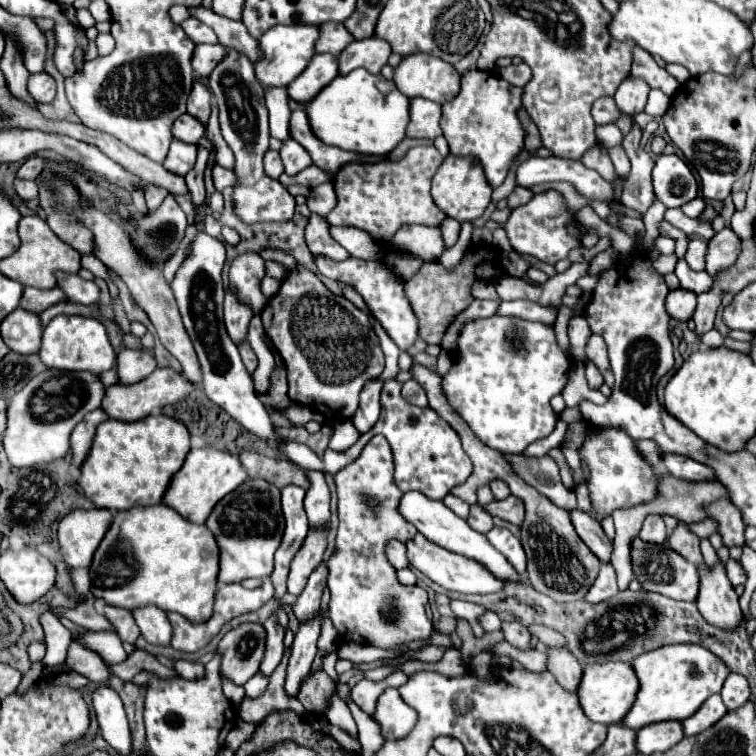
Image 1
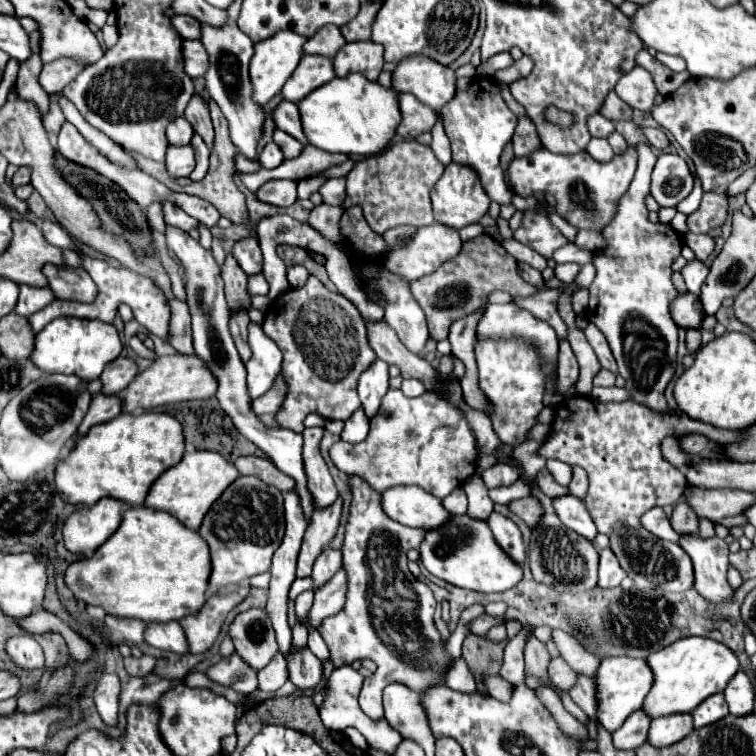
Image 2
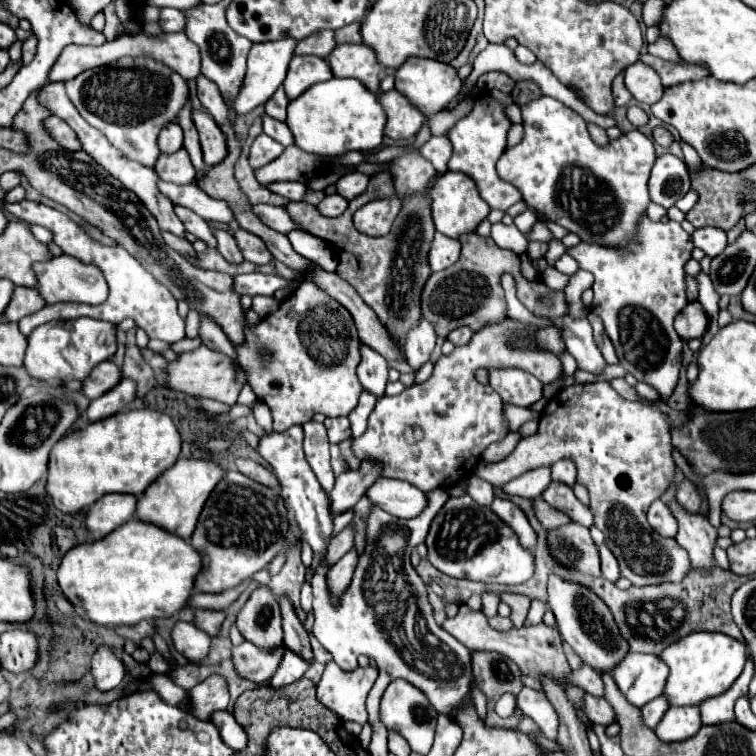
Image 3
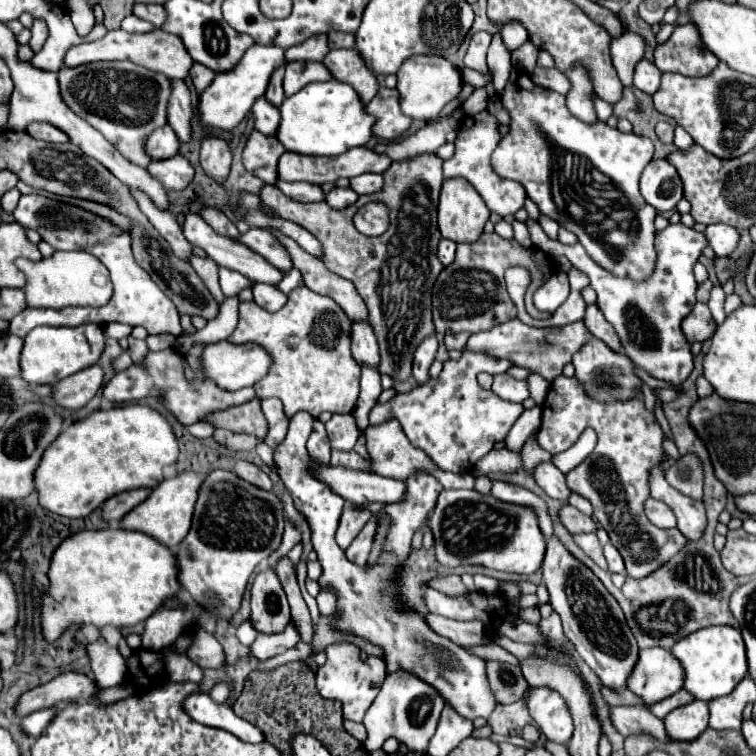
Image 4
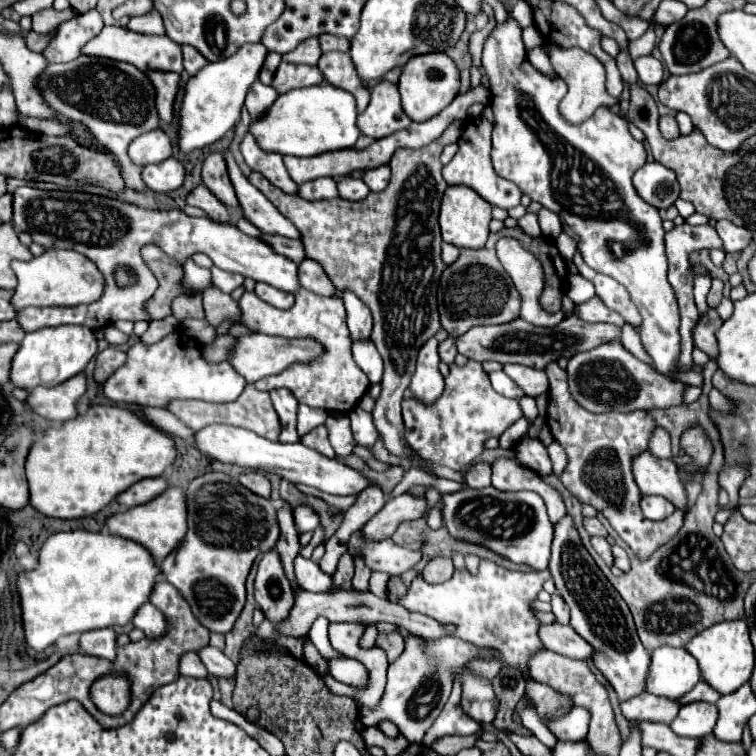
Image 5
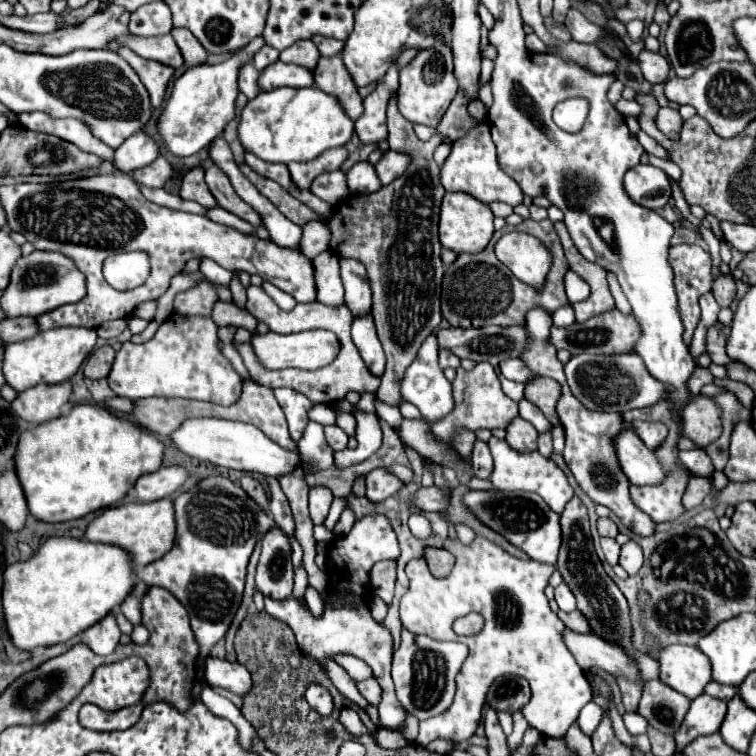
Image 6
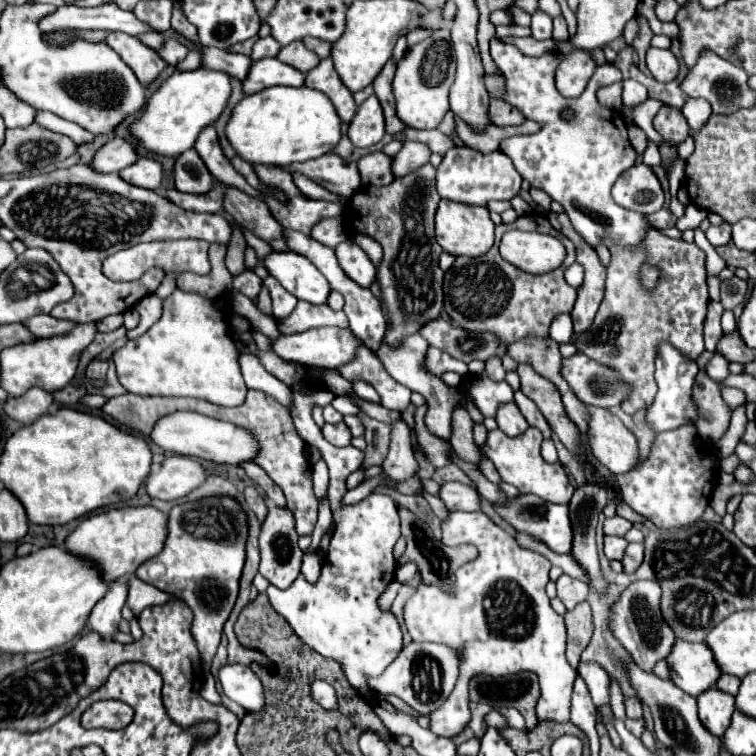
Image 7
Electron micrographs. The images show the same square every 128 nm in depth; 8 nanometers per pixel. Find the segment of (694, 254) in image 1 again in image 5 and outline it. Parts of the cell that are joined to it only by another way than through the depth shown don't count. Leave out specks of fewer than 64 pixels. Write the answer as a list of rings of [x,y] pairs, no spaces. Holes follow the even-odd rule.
[[[718,220],[716,230],[724,242],[724,252],[742,252],[752,242],[752,232],[732,224],[730,220]]]

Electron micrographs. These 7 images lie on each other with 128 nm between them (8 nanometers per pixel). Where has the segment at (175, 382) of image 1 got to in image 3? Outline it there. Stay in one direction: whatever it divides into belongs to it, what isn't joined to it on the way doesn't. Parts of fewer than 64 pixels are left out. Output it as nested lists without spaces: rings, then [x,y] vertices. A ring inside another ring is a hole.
[[[200,346],[192,352],[180,354],[180,358],[168,366],[168,372],[170,372],[170,388],[182,390],[190,396],[214,398],[228,406],[236,404],[236,398],[238,398],[242,386],[248,382],[248,374],[242,366],[238,366],[230,356],[226,356],[218,350],[212,350],[208,346]]]

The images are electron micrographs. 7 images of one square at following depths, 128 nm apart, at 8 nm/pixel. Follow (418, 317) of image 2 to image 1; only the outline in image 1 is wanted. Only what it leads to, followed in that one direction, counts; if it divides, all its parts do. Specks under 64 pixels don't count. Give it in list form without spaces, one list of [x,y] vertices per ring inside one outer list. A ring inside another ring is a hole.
[[[316,256],[314,258],[320,274],[332,278],[332,280],[340,280],[346,284],[352,284],[362,298],[366,300],[368,308],[372,310],[372,316],[384,326],[384,330],[390,334],[390,338],[398,344],[400,350],[408,350],[410,346],[414,346],[414,342],[420,338],[418,334],[418,318],[404,294],[404,282],[392,274],[384,262],[374,262],[374,260],[360,260],[360,258],[348,258],[344,262],[336,262],[332,258],[324,258],[324,256]]]

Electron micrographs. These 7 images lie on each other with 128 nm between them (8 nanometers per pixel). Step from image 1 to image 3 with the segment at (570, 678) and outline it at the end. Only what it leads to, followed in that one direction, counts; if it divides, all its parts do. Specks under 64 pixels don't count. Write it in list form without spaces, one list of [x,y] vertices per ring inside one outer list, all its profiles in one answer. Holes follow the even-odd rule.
[[[586,694],[586,698],[584,698],[584,708],[586,708],[586,712],[588,712],[588,718],[590,718],[594,724],[608,726],[608,724],[616,722],[614,708],[612,708],[604,698],[596,698],[596,696],[592,696],[592,694]]]

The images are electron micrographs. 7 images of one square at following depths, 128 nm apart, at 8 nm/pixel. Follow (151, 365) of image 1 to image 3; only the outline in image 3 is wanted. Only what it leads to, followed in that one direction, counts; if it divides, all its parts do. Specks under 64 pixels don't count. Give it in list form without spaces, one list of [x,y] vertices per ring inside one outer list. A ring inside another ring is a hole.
[[[100,362],[96,368],[92,368],[92,372],[84,378],[80,394],[84,394],[88,400],[94,400],[98,396],[102,396],[104,392],[108,392],[110,388],[114,388],[122,378],[120,368],[112,362]]]

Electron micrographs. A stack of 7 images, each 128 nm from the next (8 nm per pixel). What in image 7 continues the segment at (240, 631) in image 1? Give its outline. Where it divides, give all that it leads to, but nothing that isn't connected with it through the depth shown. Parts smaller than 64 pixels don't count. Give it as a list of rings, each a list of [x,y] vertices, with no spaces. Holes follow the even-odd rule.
[[[272,506],[268,508],[268,516],[262,522],[262,532],[260,532],[260,574],[274,586],[278,588],[288,588],[296,576],[300,574],[302,566],[302,550],[298,546],[298,534],[296,534],[296,520],[292,518],[292,512],[284,506]]]

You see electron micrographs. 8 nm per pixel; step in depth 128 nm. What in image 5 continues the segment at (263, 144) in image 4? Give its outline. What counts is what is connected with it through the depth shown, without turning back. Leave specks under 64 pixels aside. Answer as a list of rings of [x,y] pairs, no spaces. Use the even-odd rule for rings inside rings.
[[[250,134],[244,136],[240,150],[242,150],[242,156],[244,156],[246,164],[248,164],[252,170],[264,174],[274,186],[282,188],[284,192],[288,192],[288,194],[298,194],[298,186],[296,186],[296,182],[288,176],[280,154],[262,152],[262,150],[258,148],[258,144],[252,140]]]

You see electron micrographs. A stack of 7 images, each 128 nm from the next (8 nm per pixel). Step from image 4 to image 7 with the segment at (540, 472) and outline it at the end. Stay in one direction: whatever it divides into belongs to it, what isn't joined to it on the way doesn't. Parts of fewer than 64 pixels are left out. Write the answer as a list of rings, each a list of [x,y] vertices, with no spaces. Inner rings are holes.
[[[506,402],[506,404],[498,406],[496,422],[498,422],[498,428],[502,432],[506,432],[508,436],[518,436],[520,432],[524,432],[528,428],[528,422],[524,420],[522,412],[518,410],[518,406],[514,402]]]

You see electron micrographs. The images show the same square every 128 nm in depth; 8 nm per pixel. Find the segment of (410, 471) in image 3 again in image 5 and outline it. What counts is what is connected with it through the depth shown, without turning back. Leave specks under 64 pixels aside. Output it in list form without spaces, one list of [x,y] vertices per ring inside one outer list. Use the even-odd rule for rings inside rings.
[[[468,360],[466,366],[450,366],[450,374],[446,378],[446,394],[442,394],[436,404],[424,406],[414,398],[404,398],[402,402],[406,442],[424,460],[438,466],[448,466],[452,470],[460,470],[460,466],[474,462],[484,450],[484,440],[490,436],[500,436],[520,416],[522,410],[518,400],[508,400],[496,394],[482,364],[472,360]]]

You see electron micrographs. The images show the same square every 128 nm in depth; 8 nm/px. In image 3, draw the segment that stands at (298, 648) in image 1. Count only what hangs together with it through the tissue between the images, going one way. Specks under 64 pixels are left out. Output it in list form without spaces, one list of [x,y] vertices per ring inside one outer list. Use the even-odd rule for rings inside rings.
[[[352,548],[330,568],[328,584],[330,584],[330,590],[334,596],[344,592],[344,588],[350,584],[350,578],[352,578],[356,564],[358,564],[358,552],[356,552],[356,548]]]

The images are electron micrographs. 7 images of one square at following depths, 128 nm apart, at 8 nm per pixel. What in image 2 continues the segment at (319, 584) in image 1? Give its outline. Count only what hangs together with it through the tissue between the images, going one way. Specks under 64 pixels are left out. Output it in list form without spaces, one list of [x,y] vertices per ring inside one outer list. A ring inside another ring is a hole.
[[[326,548],[314,562],[312,568],[312,578],[314,578],[314,590],[320,588],[318,584],[324,584],[326,580],[330,580],[338,570],[342,568],[342,550],[334,550],[334,548]]]

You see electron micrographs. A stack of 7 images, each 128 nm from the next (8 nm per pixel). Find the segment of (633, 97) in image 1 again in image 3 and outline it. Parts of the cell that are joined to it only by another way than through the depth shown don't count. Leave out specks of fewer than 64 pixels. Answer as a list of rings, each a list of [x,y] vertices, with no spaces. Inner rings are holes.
[[[638,60],[626,68],[624,82],[626,82],[628,90],[632,92],[632,96],[642,104],[654,104],[656,100],[660,100],[660,96],[664,92],[658,72],[654,68],[648,68],[642,60]]]

